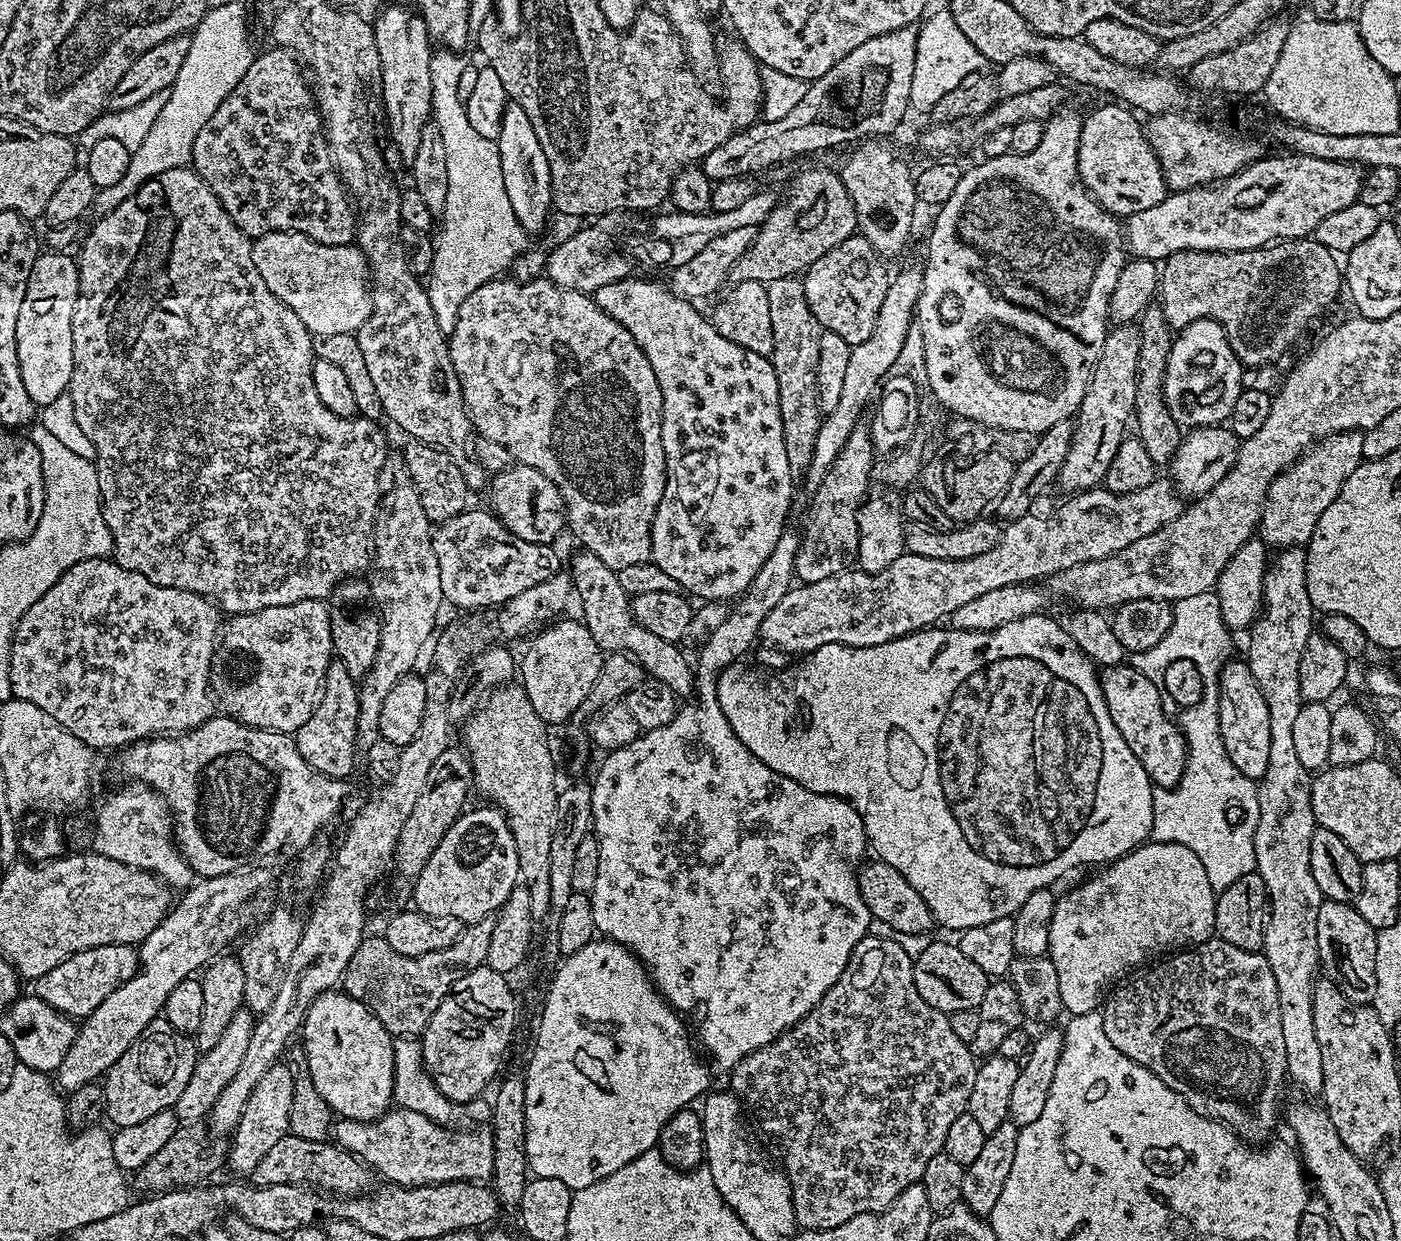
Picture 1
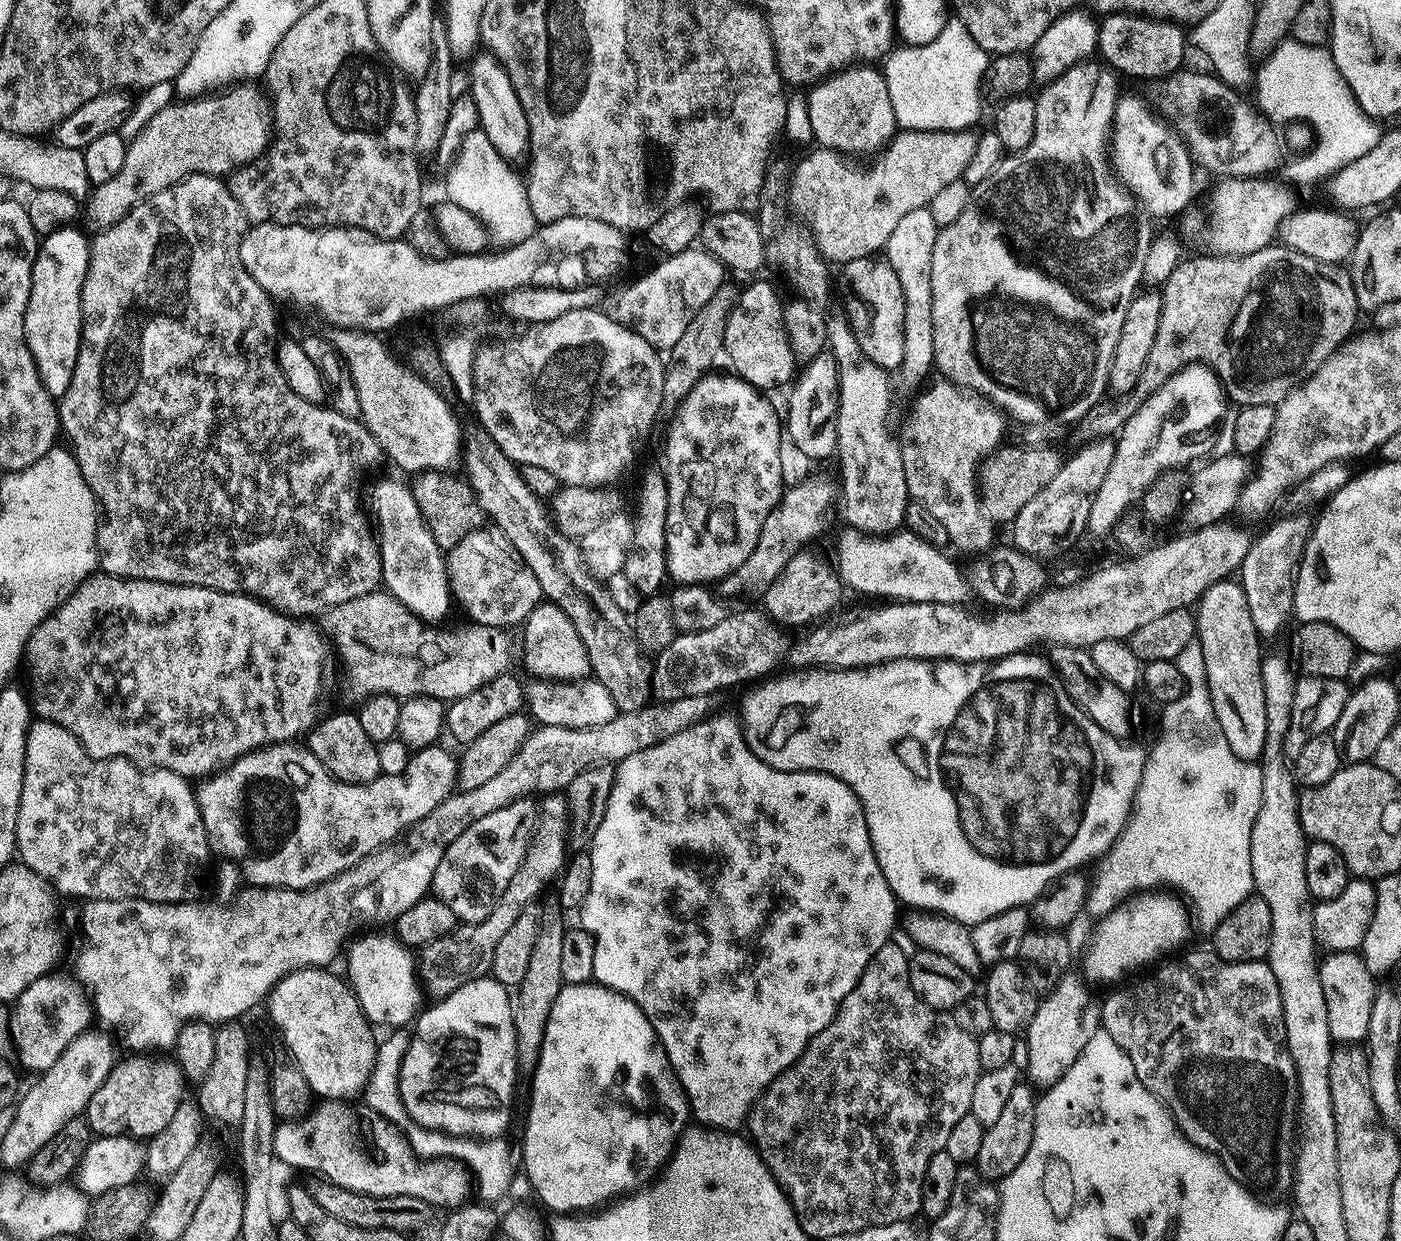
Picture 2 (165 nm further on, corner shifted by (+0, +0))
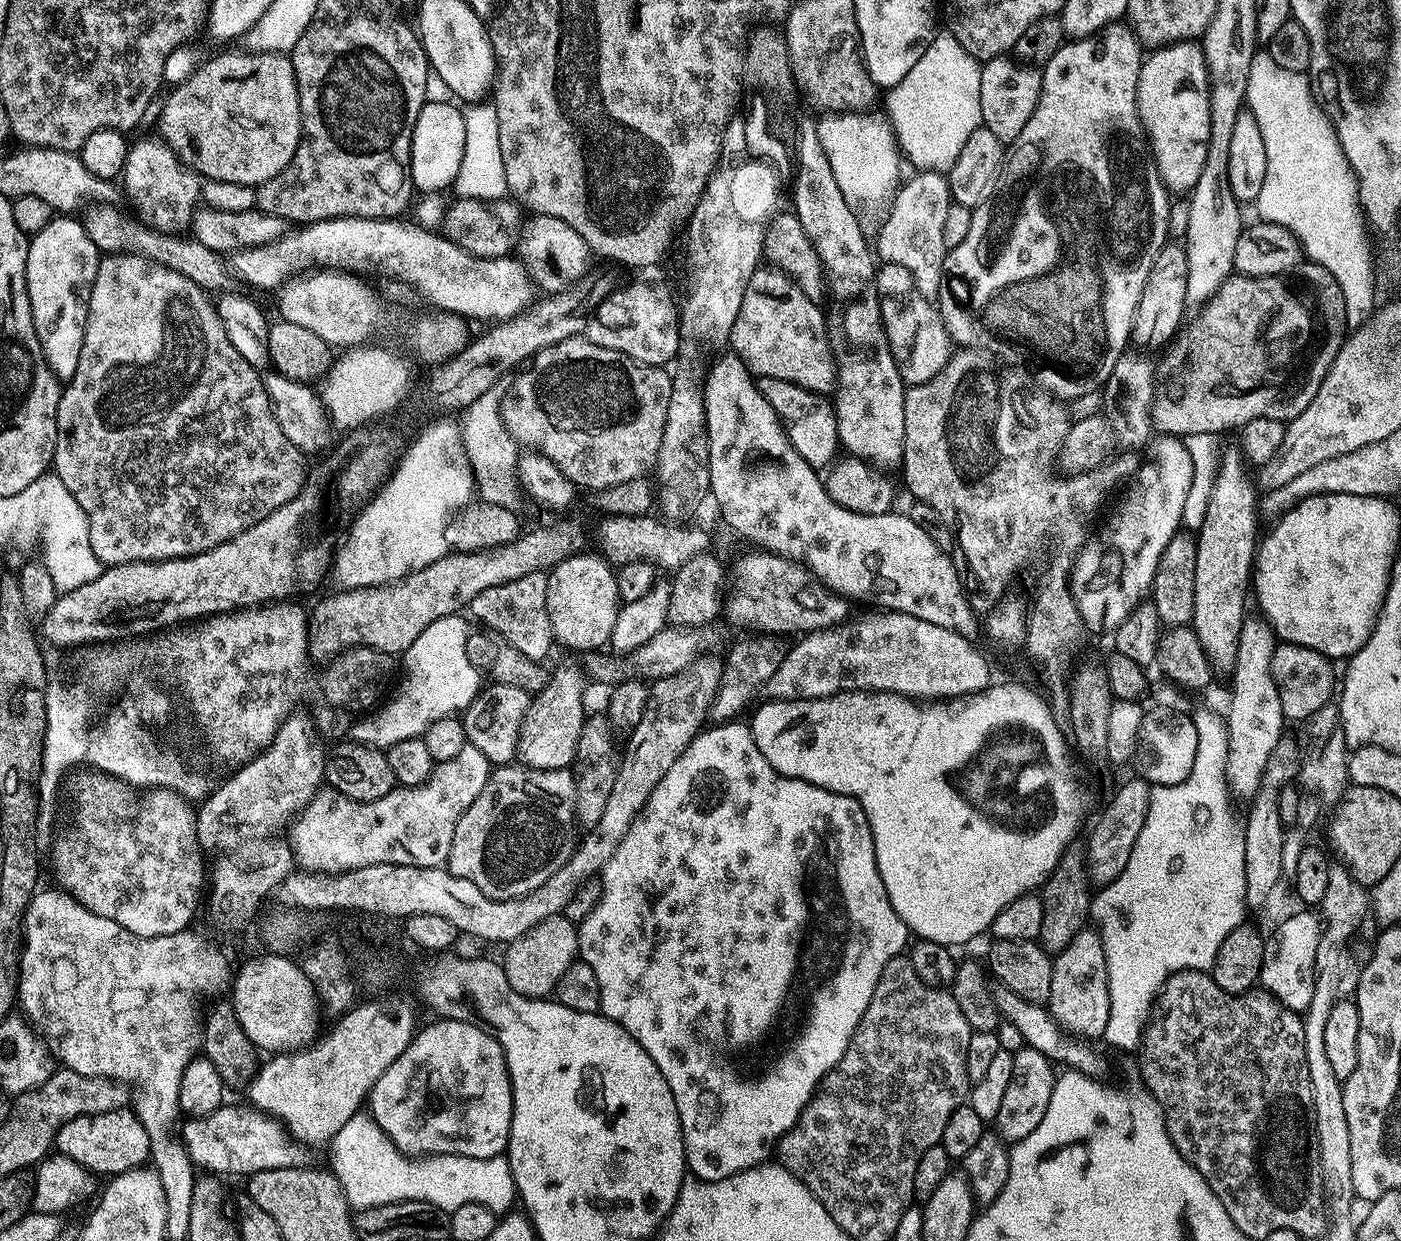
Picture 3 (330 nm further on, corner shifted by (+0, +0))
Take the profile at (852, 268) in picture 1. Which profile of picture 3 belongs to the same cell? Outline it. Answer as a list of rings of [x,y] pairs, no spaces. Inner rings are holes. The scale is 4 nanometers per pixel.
[[[881,263],[876,270],[876,293],[880,299],[880,317],[890,346],[890,354],[898,366],[905,385],[926,382],[952,357],[954,345],[944,329],[937,305],[922,298],[910,270],[897,264]]]

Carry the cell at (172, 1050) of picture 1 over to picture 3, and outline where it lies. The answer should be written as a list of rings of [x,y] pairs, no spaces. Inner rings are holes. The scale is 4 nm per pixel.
[[[125,1106],[109,1112],[95,1112],[92,1116],[79,1116],[66,1122],[56,1136],[55,1147],[59,1155],[69,1156],[95,1173],[115,1174],[141,1167],[149,1159],[152,1143],[146,1134],[146,1126],[142,1126],[131,1107]]]

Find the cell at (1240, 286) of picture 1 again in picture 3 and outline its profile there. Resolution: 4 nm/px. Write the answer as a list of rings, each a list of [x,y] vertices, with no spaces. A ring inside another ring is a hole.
[[[1305,263],[1283,276],[1243,276],[1233,274],[1211,293],[1212,296],[1204,304],[1204,309],[1196,317],[1189,319],[1176,333],[1174,339],[1163,349],[1160,364],[1154,368],[1154,383],[1152,385],[1152,427],[1157,433],[1187,438],[1198,434],[1215,432],[1223,434],[1233,428],[1239,430],[1246,422],[1254,422],[1254,418],[1274,418],[1285,422],[1298,418],[1306,406],[1310,406],[1310,398],[1318,394],[1318,386],[1322,386],[1322,378],[1330,370],[1338,350],[1344,344],[1349,331],[1346,322],[1346,298],[1342,298],[1342,286],[1322,265]]]

